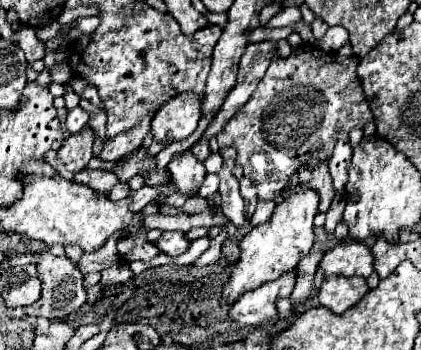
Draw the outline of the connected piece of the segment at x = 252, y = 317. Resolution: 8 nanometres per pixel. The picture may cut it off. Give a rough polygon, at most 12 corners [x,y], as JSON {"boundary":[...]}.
{"boundary":[[295,278],[243,294],[229,308],[227,320],[265,328],[277,318],[277,300],[293,292]]}

